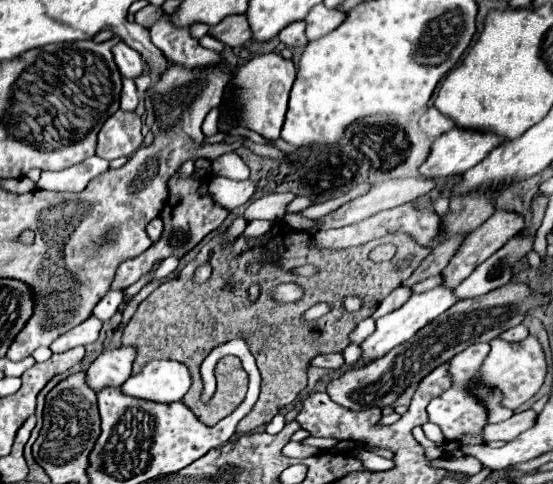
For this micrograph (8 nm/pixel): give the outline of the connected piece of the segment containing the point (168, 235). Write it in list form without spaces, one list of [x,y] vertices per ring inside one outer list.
[[[175,172],[171,178],[169,178],[169,184],[167,184],[167,190],[169,190],[169,198],[159,214],[159,218],[163,220],[163,232],[161,232],[161,238],[157,242],[153,242],[143,254],[135,256],[135,258],[129,258],[129,260],[123,260],[121,266],[117,268],[115,272],[115,278],[111,282],[111,290],[123,290],[131,284],[135,284],[141,276],[145,276],[147,272],[151,272],[151,268],[159,262],[159,260],[165,260],[169,256],[177,256],[177,258],[183,258],[189,250],[193,250],[211,230],[219,228],[221,222],[227,218],[229,210],[225,210],[223,206],[219,206],[211,196],[209,196],[209,184],[207,182],[207,176],[187,176],[187,178],[181,178],[179,172]]]

